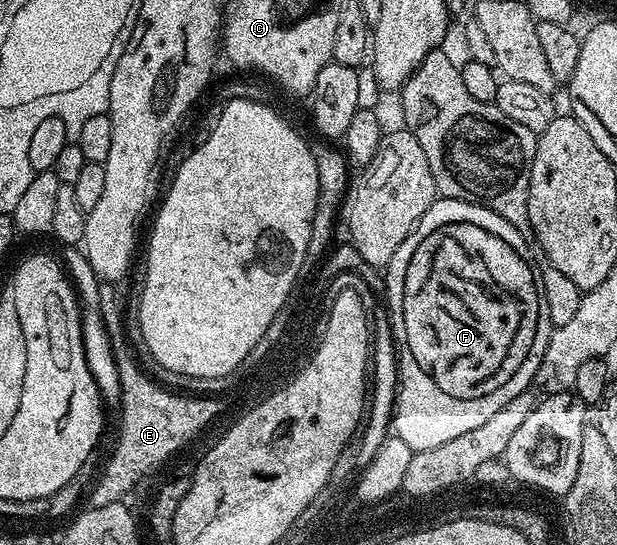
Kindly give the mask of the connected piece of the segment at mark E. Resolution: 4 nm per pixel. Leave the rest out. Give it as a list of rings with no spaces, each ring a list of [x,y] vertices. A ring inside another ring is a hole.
[[[113,284],[99,285],[99,308],[119,368],[121,431],[117,434],[117,447],[114,448],[105,471],[100,471],[101,479],[98,480],[97,487],[92,487],[93,495],[88,502],[92,508],[103,508],[107,504],[120,502],[123,491],[129,489],[134,479],[140,478],[140,474],[161,461],[161,458],[165,458],[166,454],[181,445],[181,442],[185,442],[199,425],[216,419],[221,414],[221,406],[216,402],[216,397],[190,397],[188,393],[174,392],[144,374],[126,339],[123,306],[121,302],[117,303],[117,289]]]

